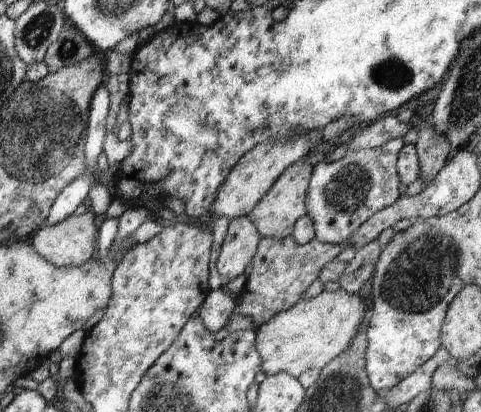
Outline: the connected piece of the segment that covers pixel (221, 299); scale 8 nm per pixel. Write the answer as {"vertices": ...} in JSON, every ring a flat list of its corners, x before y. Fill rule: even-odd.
{"vertices":[[220,288,211,289,197,312,203,325,214,334,227,325,227,321,235,313,235,305,235,300,225,291,221,291]]}

